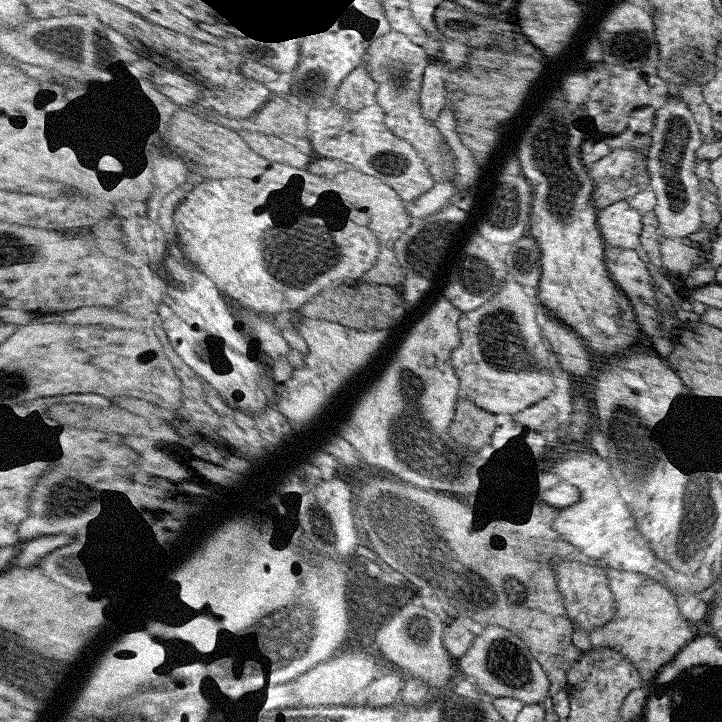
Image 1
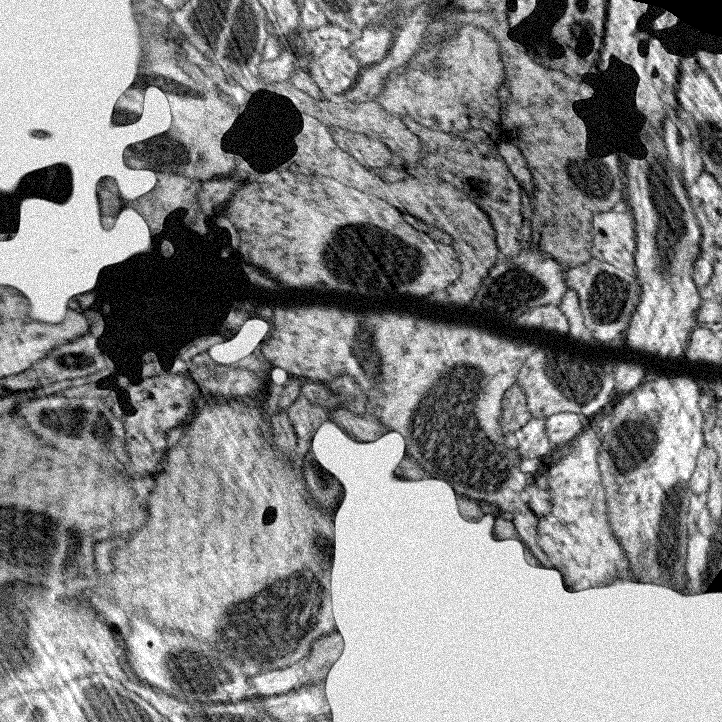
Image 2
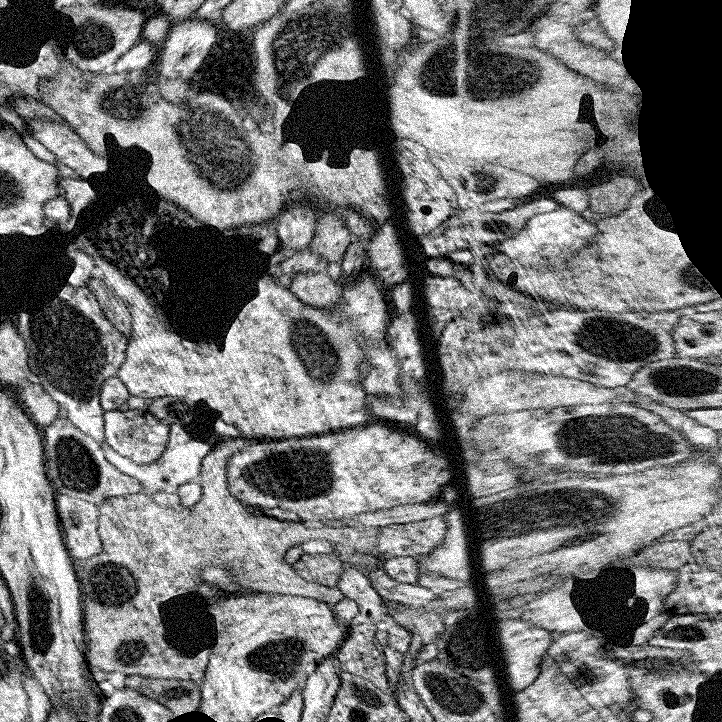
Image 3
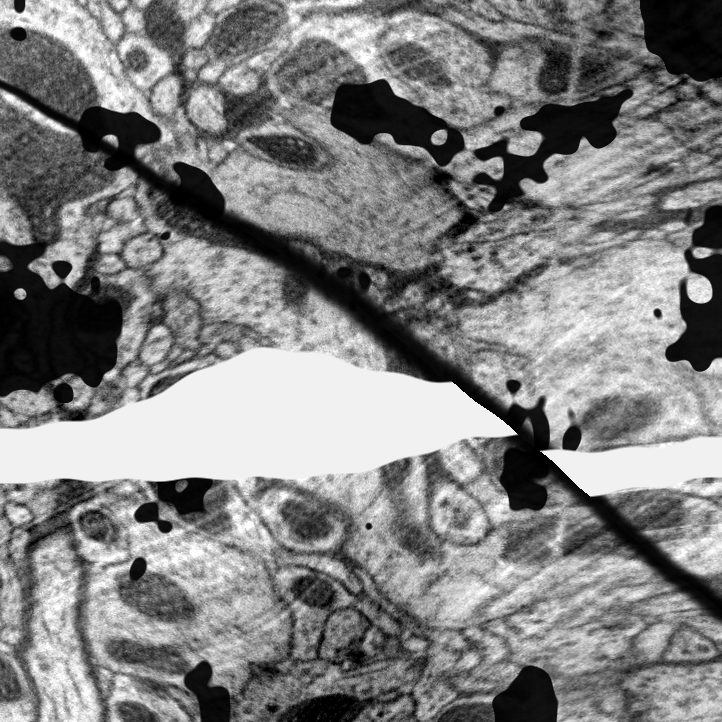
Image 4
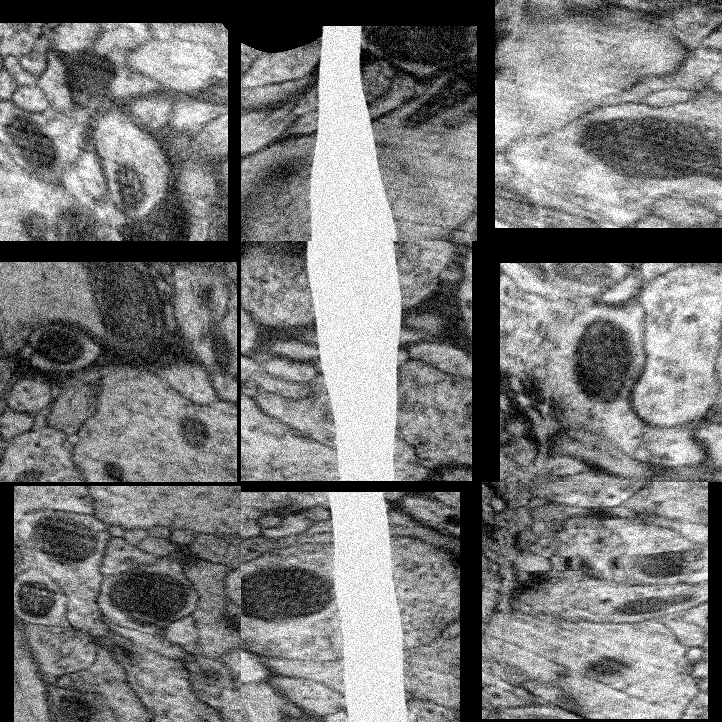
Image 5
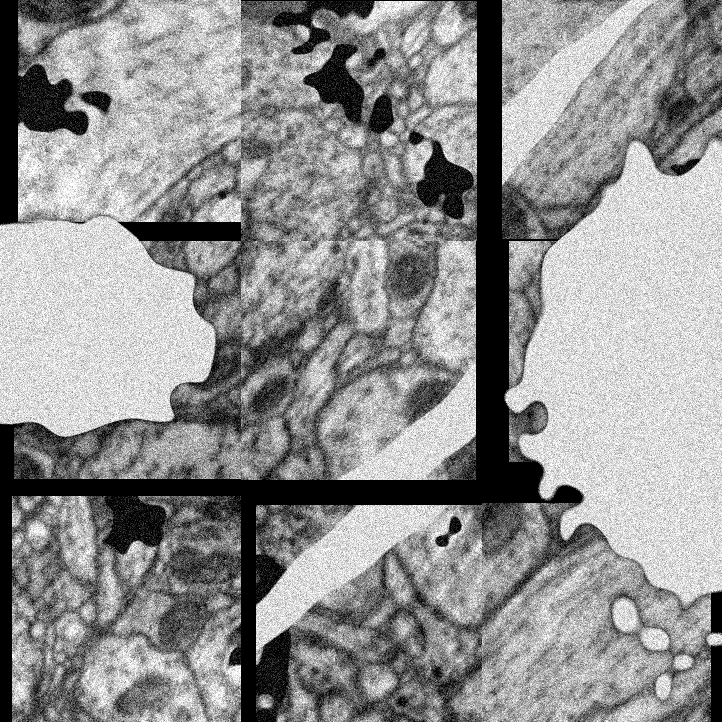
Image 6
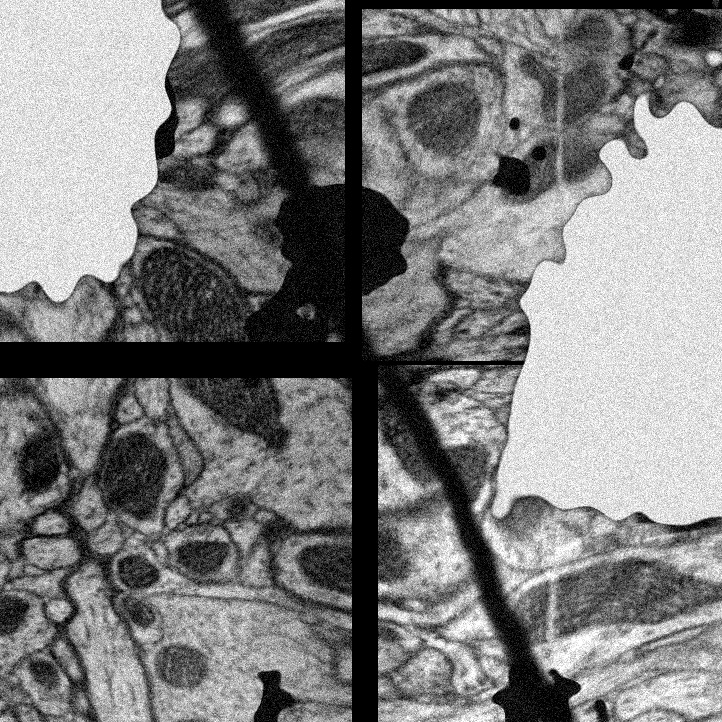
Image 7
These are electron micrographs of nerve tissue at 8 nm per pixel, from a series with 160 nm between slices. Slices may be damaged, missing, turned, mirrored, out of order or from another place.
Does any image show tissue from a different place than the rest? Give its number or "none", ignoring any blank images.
6

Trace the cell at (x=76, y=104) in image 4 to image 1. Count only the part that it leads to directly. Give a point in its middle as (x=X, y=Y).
(x=596, y=685)

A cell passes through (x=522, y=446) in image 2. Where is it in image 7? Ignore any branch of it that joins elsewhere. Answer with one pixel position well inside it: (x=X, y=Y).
(x=155, y=394)

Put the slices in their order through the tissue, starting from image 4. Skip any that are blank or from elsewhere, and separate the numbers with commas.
4, 7, 3, 2, 1, 5

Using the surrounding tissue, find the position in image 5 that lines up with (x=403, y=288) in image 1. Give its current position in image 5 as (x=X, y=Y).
(x=185, y=563)

